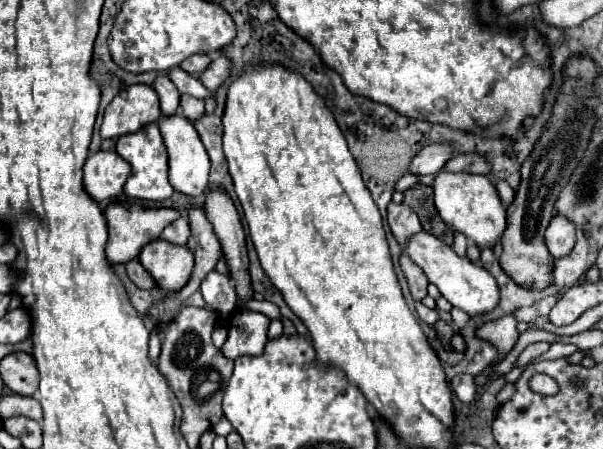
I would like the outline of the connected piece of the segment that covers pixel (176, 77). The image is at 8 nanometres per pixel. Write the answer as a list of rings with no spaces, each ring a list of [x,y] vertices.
[[[180,67],[170,69],[168,71],[168,77],[170,77],[170,81],[176,85],[176,89],[180,93],[188,93],[188,95],[198,97],[198,99],[206,99],[206,97],[212,97],[214,95],[212,91],[208,91],[206,87],[202,87],[202,83],[198,79],[194,79],[190,73],[182,71]]]

